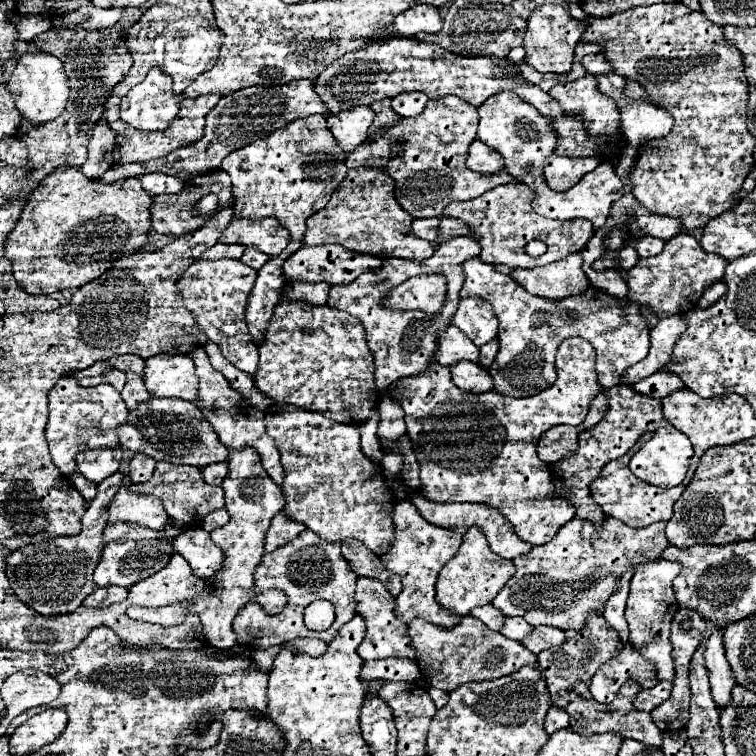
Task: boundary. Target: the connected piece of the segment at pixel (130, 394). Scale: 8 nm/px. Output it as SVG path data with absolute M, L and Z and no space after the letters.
M128 373L126 377L128 377L128 379L126 379L126 385L124 385L124 389L122 389L120 395L122 395L124 403L128 405L128 409L134 411L140 403L146 403L146 401L150 399L150 393L146 391L146 387L144 387L144 379L142 379L140 375Z

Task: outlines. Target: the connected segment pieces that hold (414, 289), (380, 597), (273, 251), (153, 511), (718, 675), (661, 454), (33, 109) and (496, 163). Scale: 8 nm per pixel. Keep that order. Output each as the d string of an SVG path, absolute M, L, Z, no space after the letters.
M416 275L390 291L384 305L390 309L440 311L446 295L446 279L442 275Z
M360 577L356 585L356 609L366 619L366 637L358 647L358 653L364 661L384 659L384 657L408 657L414 659L414 649L406 635L406 625L402 625L394 615L394 597L388 593L382 581Z
M266 217L260 221L232 219L218 241L254 245L262 253L276 257L290 243L290 233L286 231L286 227L280 225L280 221L276 217Z
M126 477L126 483L110 501L108 523L122 521L122 523L136 523L158 533L164 531L168 515L162 509L162 503L150 495L130 493L128 485L130 485L130 479Z
M714 627L714 633L706 641L704 657L706 657L706 669L710 671L712 699L718 705L718 709L724 709L732 699L732 687L736 685L736 681L722 651L722 629Z
M674 429L675 437L668 433L654 433L654 437L640 447L630 459L630 471L658 487L680 485L692 459L692 445L688 437Z
M28 51L18 59L18 65L10 75L8 89L14 95L16 109L34 125L56 119L64 111L70 97L70 83L62 61L44 51Z
M474 139L468 149L468 167L476 173L498 173L502 171L502 157L498 151L490 151L480 139Z

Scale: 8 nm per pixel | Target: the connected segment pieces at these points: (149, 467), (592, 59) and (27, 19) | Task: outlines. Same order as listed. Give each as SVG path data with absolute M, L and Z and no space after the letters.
M136 455L130 461L128 477L132 479L132 483L146 483L152 477L152 473L154 473L154 465L156 465L154 459L150 459L146 455Z
M602 53L586 55L586 57L582 59L582 65L584 65L586 73L590 73L590 75L604 75L604 73L610 73L610 71L612 71L610 63L606 63L606 59L604 59Z
M22 15L16 19L16 29L20 33L20 39L32 41L38 33L44 33L50 29L50 21L38 15Z

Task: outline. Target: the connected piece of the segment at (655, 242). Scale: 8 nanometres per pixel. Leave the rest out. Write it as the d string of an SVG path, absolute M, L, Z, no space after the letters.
M642 237L634 241L634 249L638 251L638 255L658 255L662 247L664 247L664 241L656 237Z

